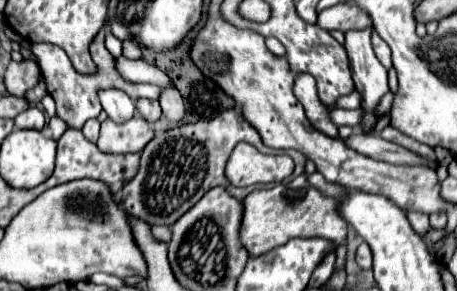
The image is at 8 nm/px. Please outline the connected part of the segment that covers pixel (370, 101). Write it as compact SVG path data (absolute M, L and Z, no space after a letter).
M372 28L348 30L346 42L344 42L344 48L350 58L352 78L354 78L356 90L362 94L362 108L366 110L362 132L370 132L374 128L376 116L372 114L372 110L376 108L380 98L388 92L386 68L382 68L382 64L374 56L370 36L372 36Z

